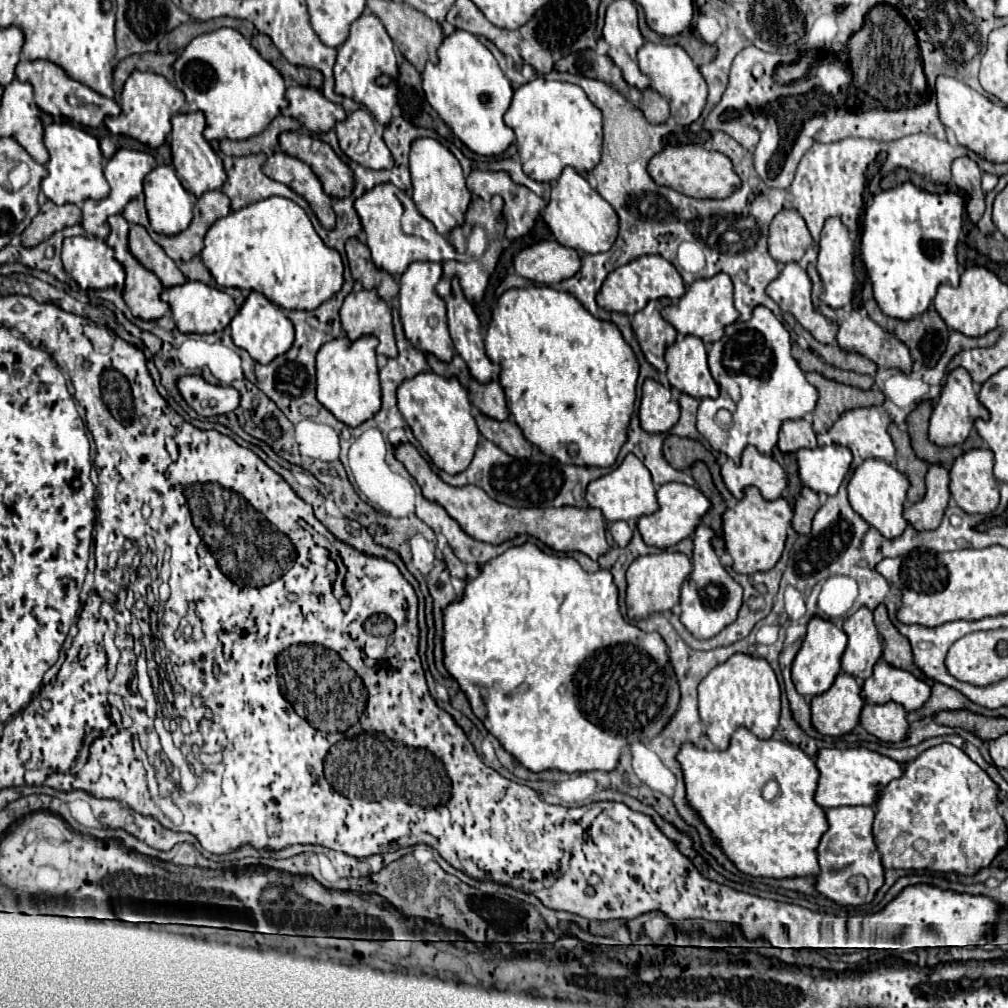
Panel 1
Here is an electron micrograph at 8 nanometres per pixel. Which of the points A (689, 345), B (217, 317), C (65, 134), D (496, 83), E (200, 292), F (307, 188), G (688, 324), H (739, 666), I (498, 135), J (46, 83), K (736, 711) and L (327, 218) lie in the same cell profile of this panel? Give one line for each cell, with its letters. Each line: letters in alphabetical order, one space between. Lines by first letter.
A
B E
C
D I
F L
G
H K
J

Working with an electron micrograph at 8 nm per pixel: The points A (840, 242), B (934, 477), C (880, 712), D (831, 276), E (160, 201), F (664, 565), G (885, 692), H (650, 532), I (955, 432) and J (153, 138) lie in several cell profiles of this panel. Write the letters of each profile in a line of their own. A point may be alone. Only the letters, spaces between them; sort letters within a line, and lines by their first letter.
A D
B
C
E
F
G
H
I
J

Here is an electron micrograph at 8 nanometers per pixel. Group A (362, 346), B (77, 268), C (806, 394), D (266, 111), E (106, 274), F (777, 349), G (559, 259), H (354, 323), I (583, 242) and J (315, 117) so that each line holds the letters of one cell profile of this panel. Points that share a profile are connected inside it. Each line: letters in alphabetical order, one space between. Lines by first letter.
A
B E
C F
D
G
H
I
J

